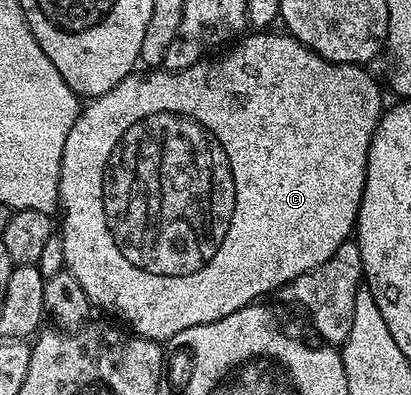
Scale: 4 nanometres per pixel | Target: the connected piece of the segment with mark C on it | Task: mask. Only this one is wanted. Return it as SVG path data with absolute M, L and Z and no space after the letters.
M260 30L252 34L256 36L245 35L239 42L233 43L231 47L224 50L229 50L229 52L221 51L216 54L221 54L221 56L213 55L211 58L199 60L197 64L181 72L169 72L167 70L133 71L132 75L126 77L122 82L118 82L118 86L114 86L114 90L89 99L81 107L80 115L77 116L74 126L70 126L70 134L66 134L66 146L62 150L60 207L58 209L59 215L64 215L61 220L58 220L58 235L64 251L65 269L74 274L74 278L78 278L78 284L82 286L82 290L86 290L86 298L92 304L93 309L99 310L101 308L102 311L109 312L112 316L117 316L117 318L112 318L119 321L121 325L127 326L137 336L145 336L151 340L159 340L161 342L170 342L178 334L182 334L182 330L190 330L190 326L202 326L206 322L214 322L215 320L226 318L226 314L234 314L240 308L245 308L247 304L264 298L267 292L273 291L272 293L275 293L294 278L306 274L306 270L314 270L318 266L322 266L322 262L329 260L338 250L338 246L342 246L353 235L356 219L358 218L358 210L362 202L362 190L366 186L366 162L370 154L370 142L374 138L381 116L386 111L384 96L380 93L380 88L376 85L375 78L368 73L369 69L367 67L358 64L335 64L318 54L314 54L314 50L310 50L302 42L295 40L293 36L287 35L283 31L280 31L281 33L272 31L276 30Z

